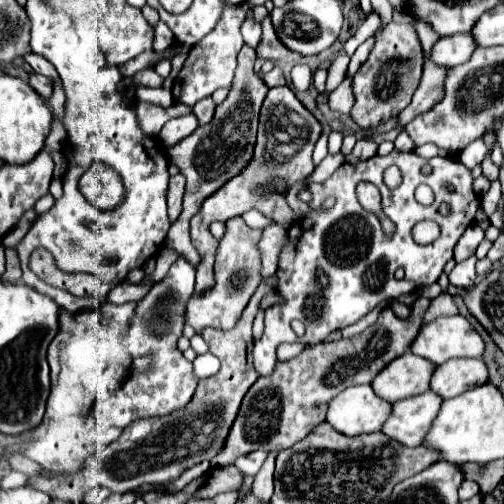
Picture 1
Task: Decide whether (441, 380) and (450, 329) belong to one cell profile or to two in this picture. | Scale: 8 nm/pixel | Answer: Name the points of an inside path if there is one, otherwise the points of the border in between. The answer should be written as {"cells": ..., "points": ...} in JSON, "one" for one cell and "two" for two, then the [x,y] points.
{"cells":"two","points":[[436,367],[440,366],[441,364],[444,364],[445,362],[447,362],[447,360],[452,360],[455,358],[481,359]]}

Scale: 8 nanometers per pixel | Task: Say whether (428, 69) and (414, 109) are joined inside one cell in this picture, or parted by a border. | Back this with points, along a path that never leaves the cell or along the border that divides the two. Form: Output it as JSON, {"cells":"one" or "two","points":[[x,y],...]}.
{"cells":"one","points":[[425,89]]}

